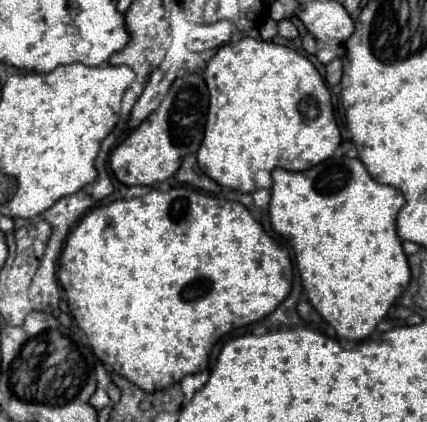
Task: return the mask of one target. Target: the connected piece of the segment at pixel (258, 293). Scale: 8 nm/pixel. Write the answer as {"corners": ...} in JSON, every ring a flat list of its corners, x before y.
{"corners":[[181,185,181,187,173,187,169,191,151,189,143,197,117,199,91,209,85,217,81,217,81,221,69,233,65,247,59,255,57,277,59,277,61,285,65,287,71,315,75,317,81,330,85,331,95,357,101,363,109,365,117,375,129,379,131,383,139,385,141,389,155,391,155,389,163,389,167,385,179,383,187,373,205,369,211,347,221,340,225,333,261,321,263,317,268,316,291,291,293,270,288,249,269,237,261,224,253,219,253,215,249,213,247,207,243,207,237,201,203,195,203,193,195,191,193,187]]}

